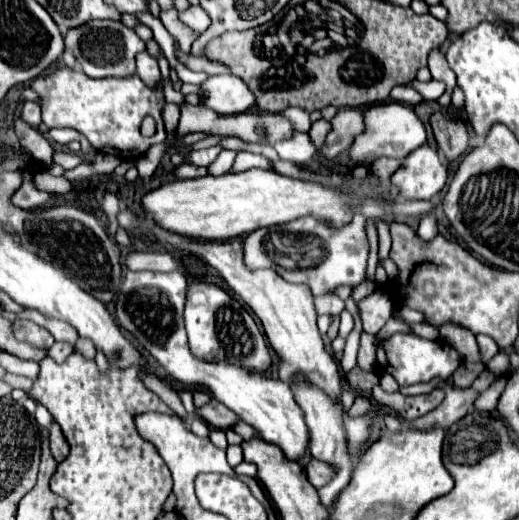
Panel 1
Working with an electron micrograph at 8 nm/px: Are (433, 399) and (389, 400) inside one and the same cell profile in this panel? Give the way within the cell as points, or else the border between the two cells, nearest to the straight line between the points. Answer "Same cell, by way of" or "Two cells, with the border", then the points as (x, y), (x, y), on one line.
Same cell, by way of (413, 401), (407, 404)

